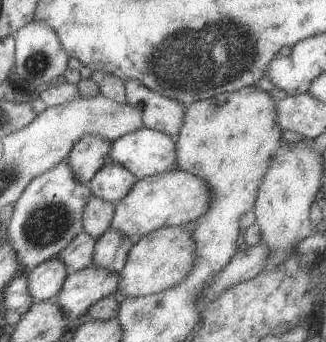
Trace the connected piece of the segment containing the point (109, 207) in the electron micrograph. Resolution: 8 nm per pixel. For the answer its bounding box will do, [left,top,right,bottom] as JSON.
[85,196,117,240]

